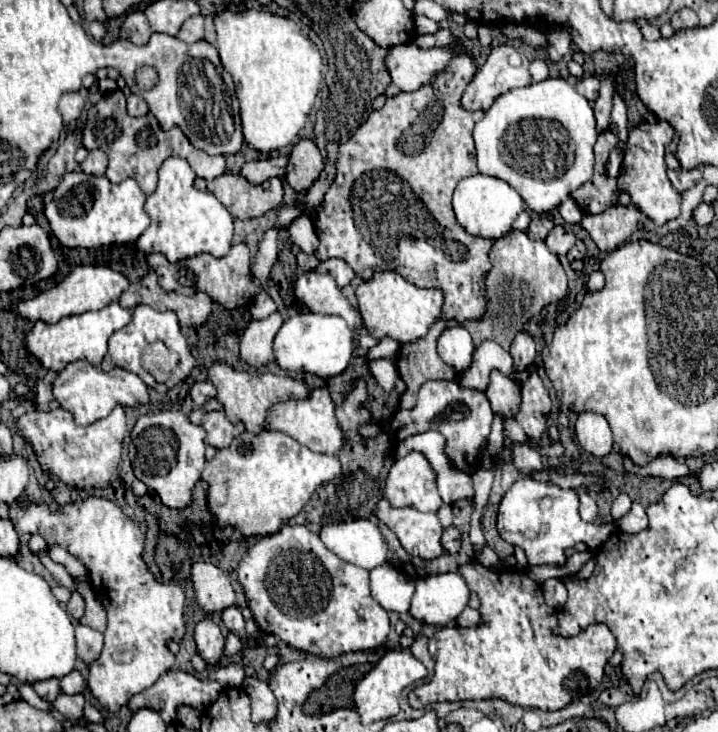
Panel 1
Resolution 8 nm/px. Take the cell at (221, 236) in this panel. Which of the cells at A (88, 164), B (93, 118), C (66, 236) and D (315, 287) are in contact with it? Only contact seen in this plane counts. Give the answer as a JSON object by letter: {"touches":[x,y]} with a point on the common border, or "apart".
{"A":"apart","B":{"touches":[162,164]},"C":{"touches":[148,217]},"D":"apart"}

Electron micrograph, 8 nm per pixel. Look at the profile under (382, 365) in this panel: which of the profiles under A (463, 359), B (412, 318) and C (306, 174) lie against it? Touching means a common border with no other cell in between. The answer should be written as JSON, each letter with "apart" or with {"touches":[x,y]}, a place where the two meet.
{"A":"apart","B":"apart","C":"apart"}

